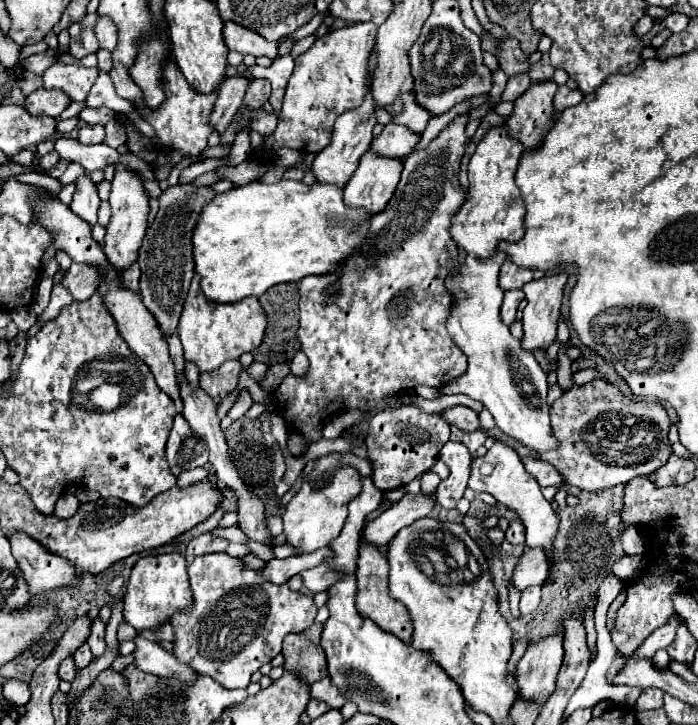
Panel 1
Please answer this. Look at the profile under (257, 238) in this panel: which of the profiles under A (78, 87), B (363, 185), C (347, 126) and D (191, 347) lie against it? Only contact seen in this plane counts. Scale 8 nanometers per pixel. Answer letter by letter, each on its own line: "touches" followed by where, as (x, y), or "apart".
A: apart
B: touches (354, 206)
C: touches (330, 183)
D: touches (220, 302)

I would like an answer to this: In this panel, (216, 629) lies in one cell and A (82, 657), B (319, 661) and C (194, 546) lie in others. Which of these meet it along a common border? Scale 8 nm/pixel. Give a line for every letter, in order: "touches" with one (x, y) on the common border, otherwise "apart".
A: apart
B: touches (294, 632)
C: touches (210, 552)

